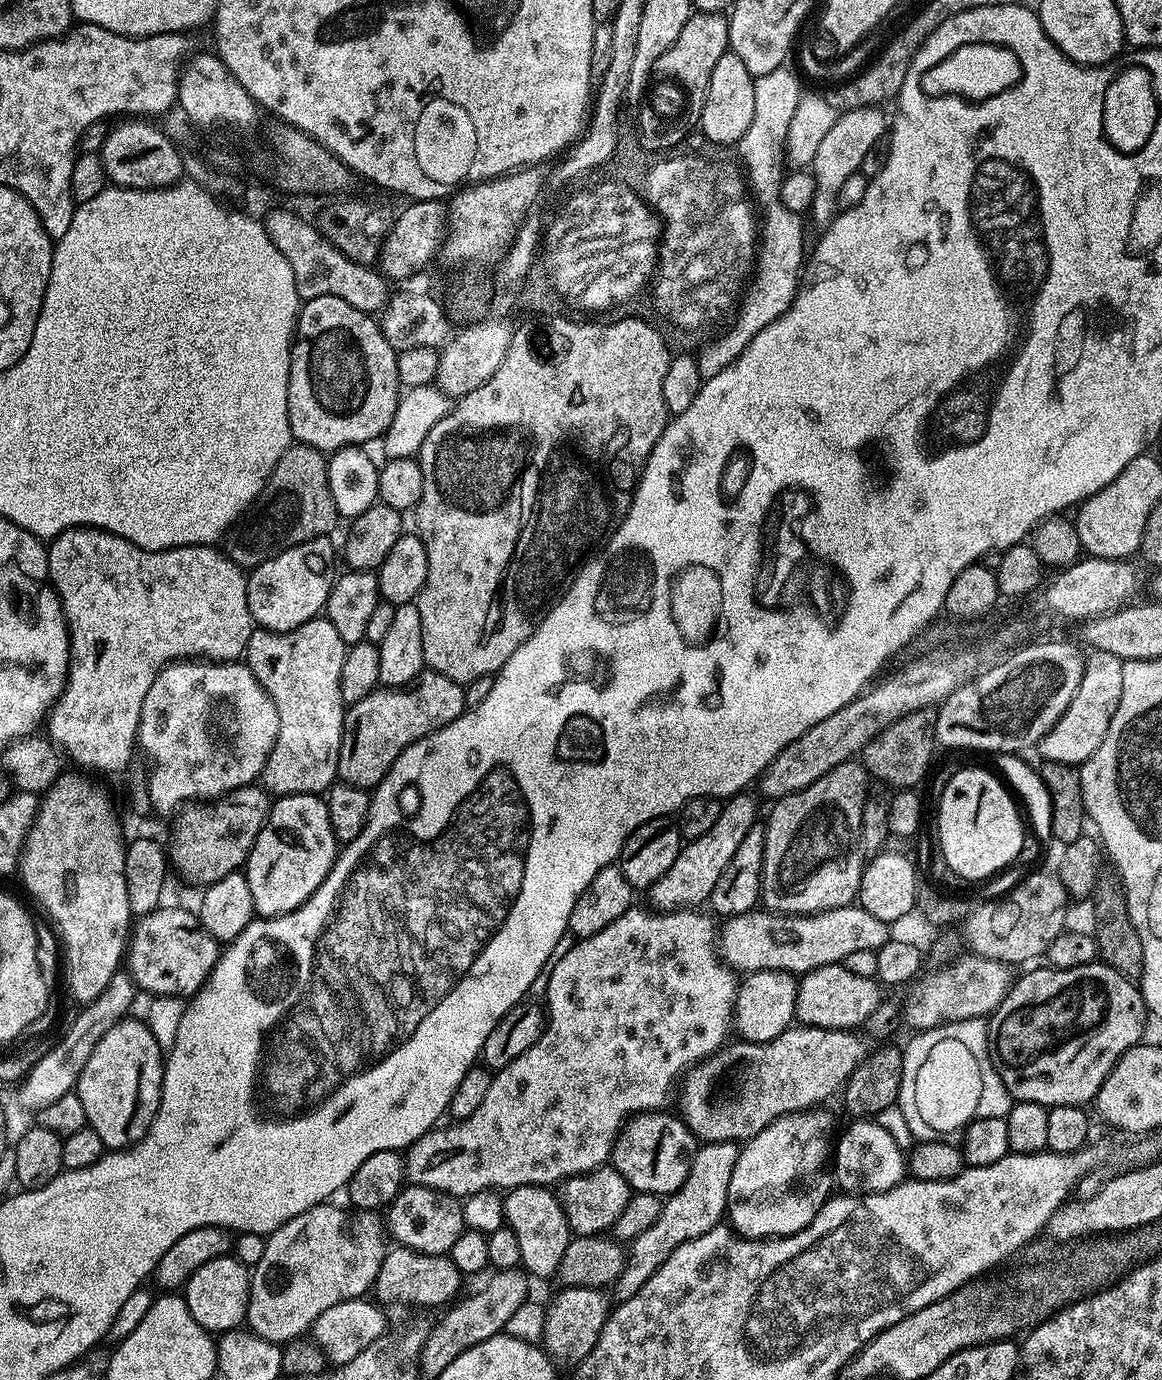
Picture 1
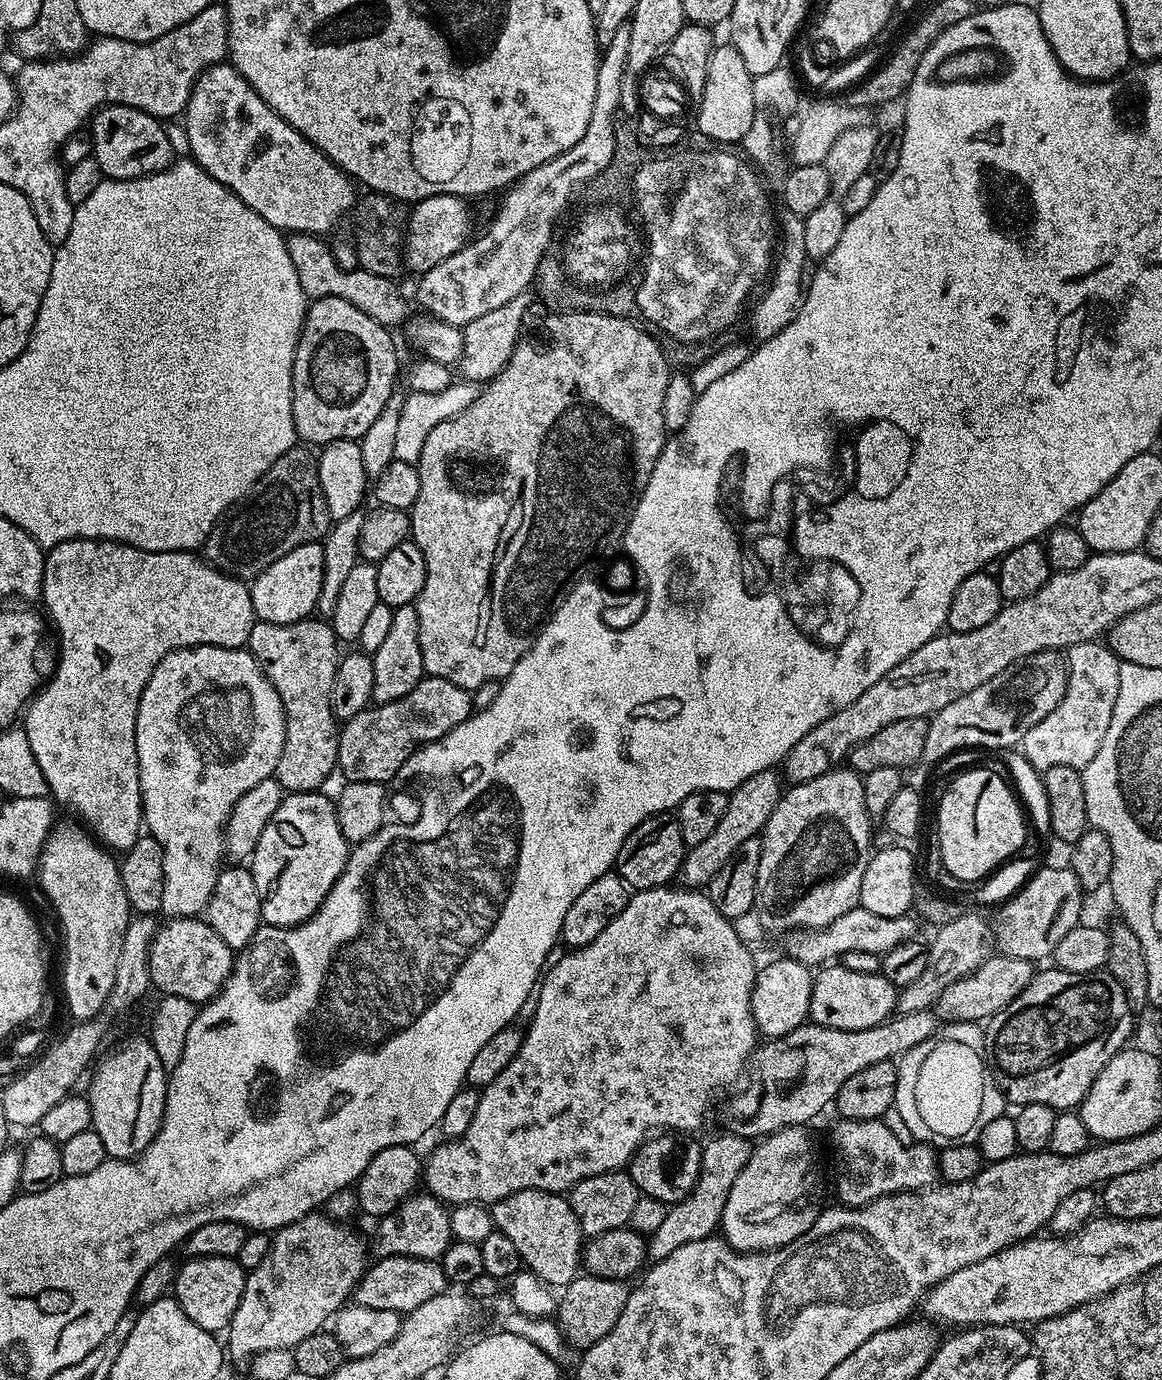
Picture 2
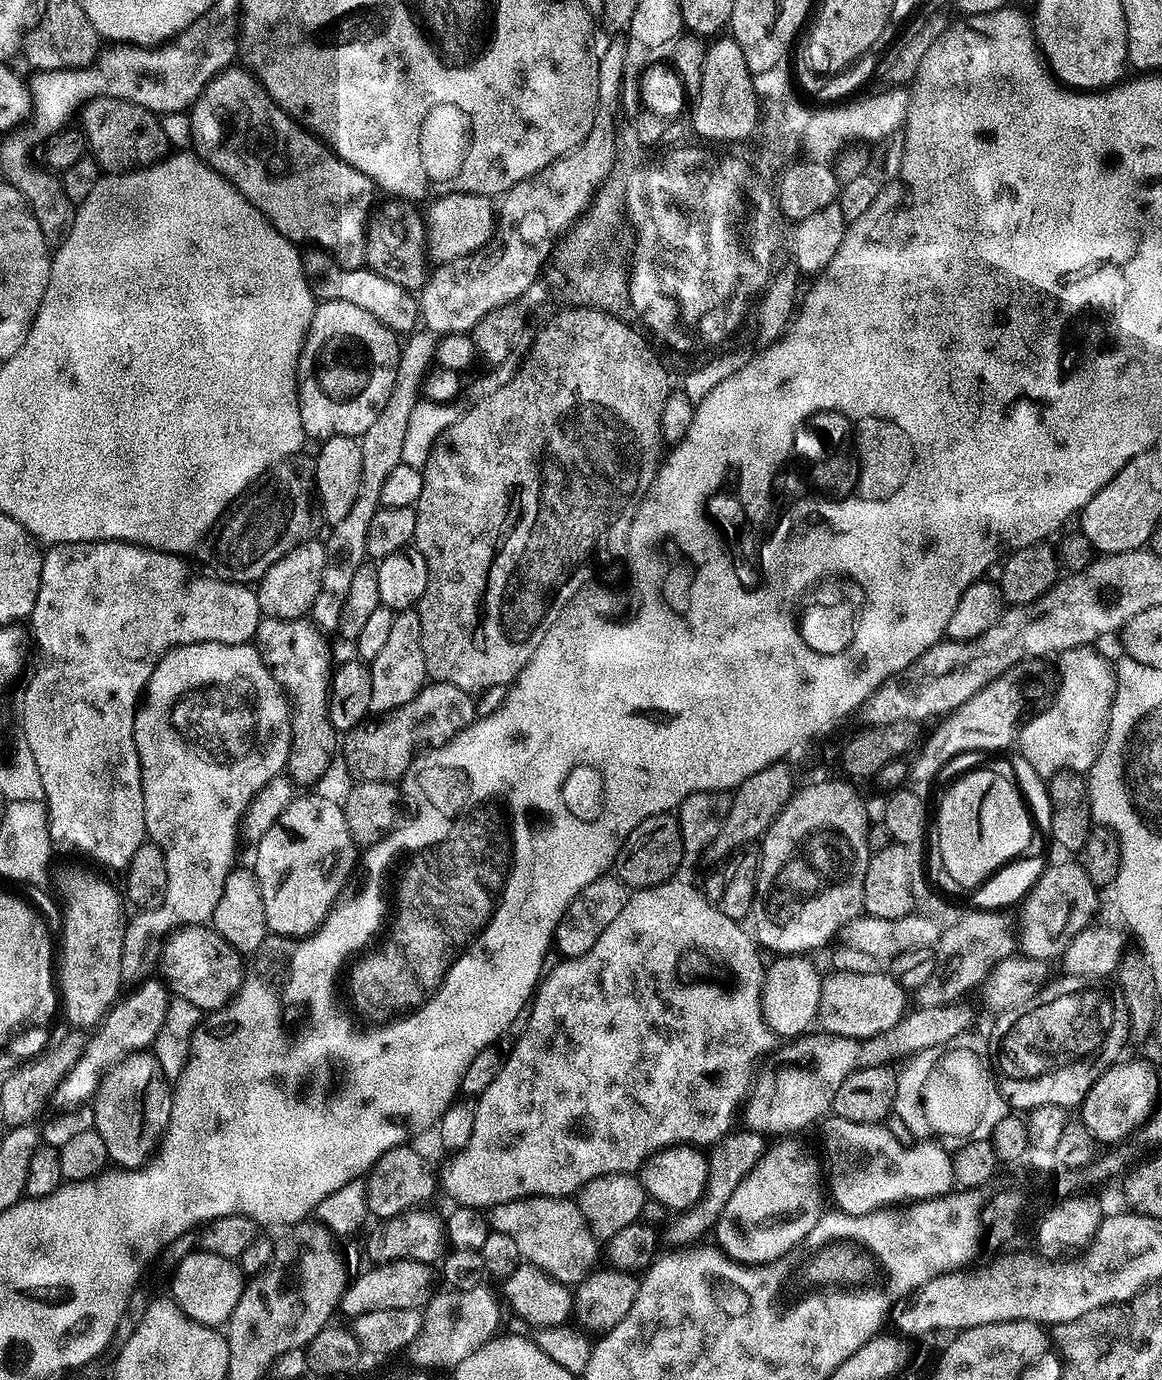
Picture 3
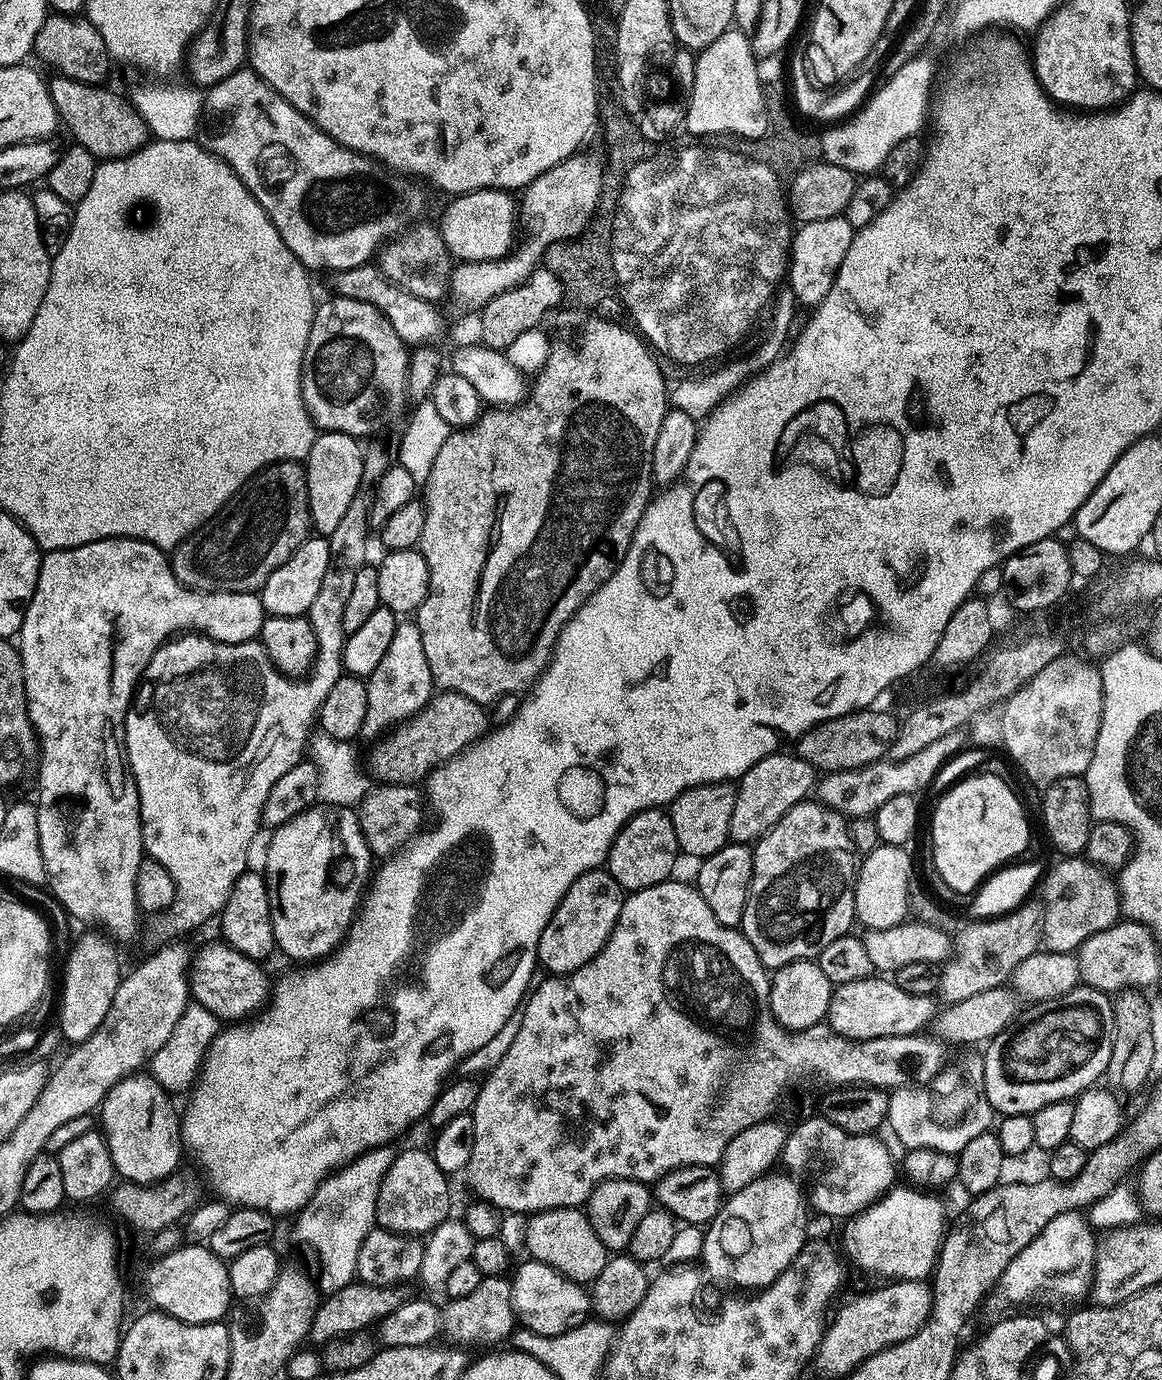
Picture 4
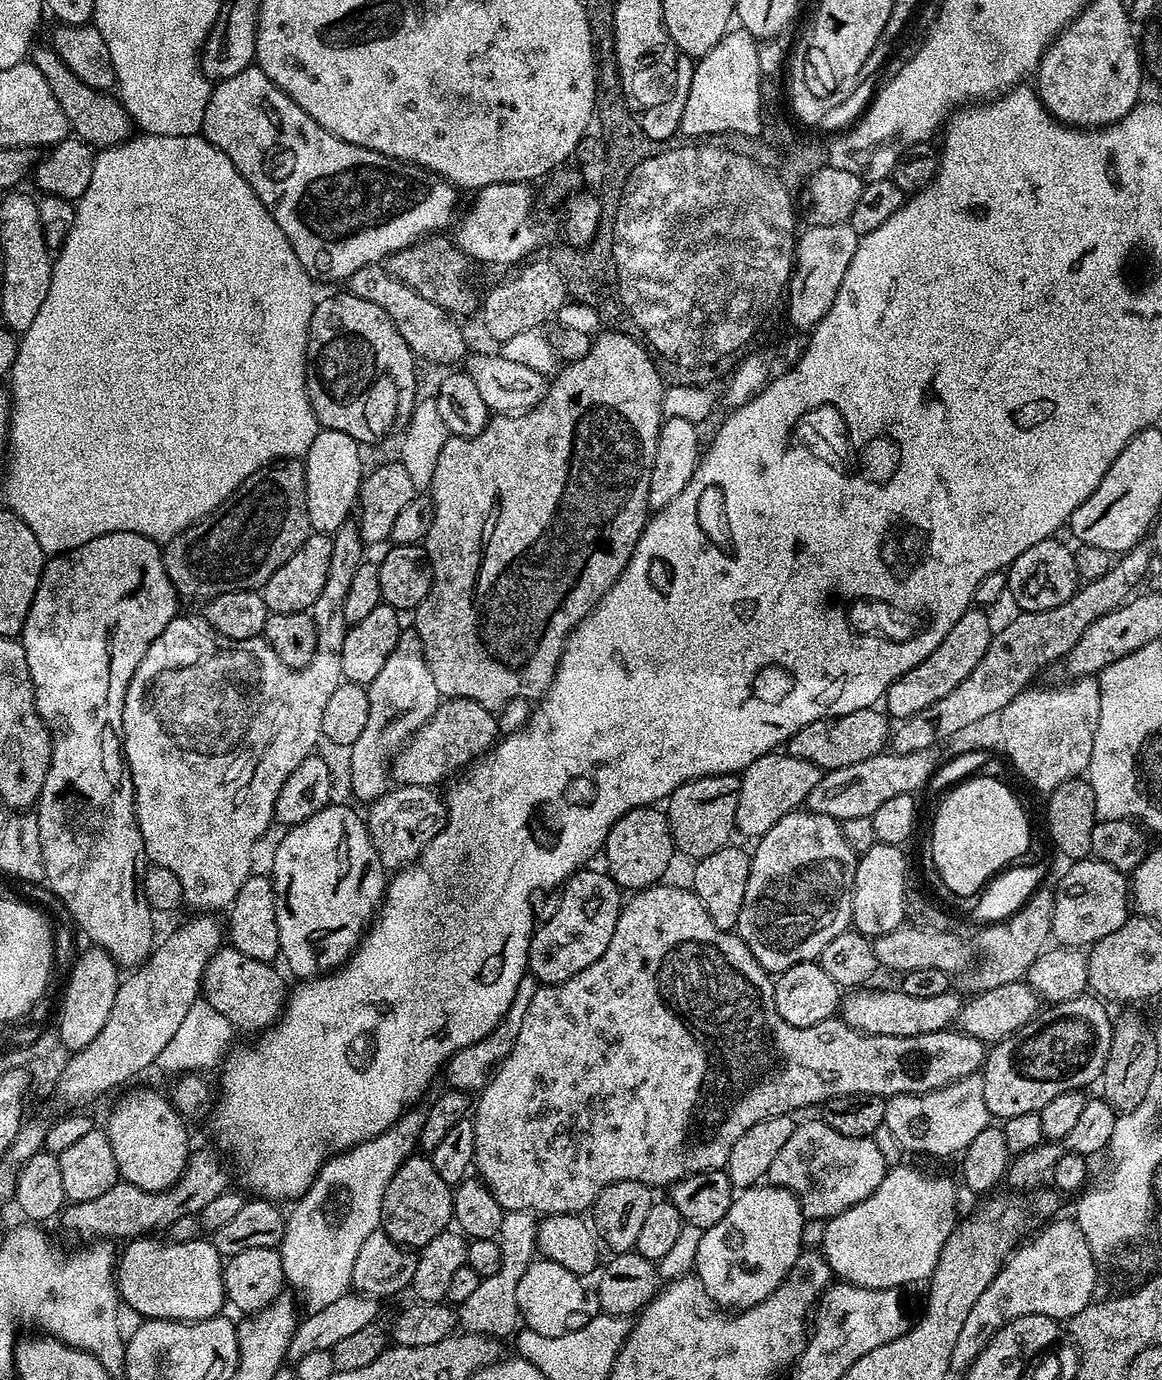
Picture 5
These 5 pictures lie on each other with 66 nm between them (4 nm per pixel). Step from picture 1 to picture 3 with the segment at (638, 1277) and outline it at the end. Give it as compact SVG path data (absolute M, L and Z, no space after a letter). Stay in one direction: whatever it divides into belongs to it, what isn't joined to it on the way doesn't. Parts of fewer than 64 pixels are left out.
M733 1130L711 1145L710 1151L707 1153L708 1189L695 1208L679 1213L675 1217L676 1221L669 1226L668 1236L673 1240L673 1245L688 1246L699 1241L696 1239L707 1228L709 1231L715 1225L716 1219L720 1217L726 1206L726 1202L730 1202L730 1194L734 1194L734 1190L738 1190L738 1182L742 1182L742 1178L746 1178L746 1174L750 1174L750 1170L754 1170L754 1166L762 1158L762 1154L766 1151L765 1137L759 1132L743 1131Z

